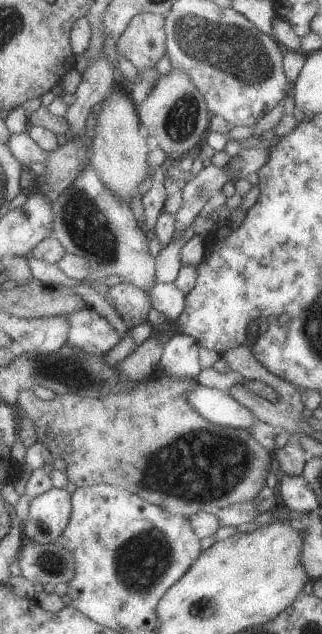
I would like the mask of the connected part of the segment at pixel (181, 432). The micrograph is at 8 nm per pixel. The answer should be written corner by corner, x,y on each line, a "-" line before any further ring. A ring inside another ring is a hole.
165,375
162,378
156,378
156,380
149,380
148,378
138,381
138,386
132,388
130,392
122,392
122,394
112,392
112,394
108,394
104,398
88,398
67,394
56,395
52,400
43,400
36,396
33,390
20,390
17,403
22,406
24,414
34,423
40,442
44,442
50,448
50,452
55,458
62,458
66,462
68,481
77,487
91,487
99,484
117,486
139,496
142,500
147,500
150,504
156,504
158,508
163,508
172,515
192,517
198,512
215,515
216,512
221,508
226,508
226,506
254,501
259,492
266,486
268,474
277,469
274,454
256,441
248,429
212,424
188,404
184,393
192,392
192,389
198,385
197,378
172,378
172,376

